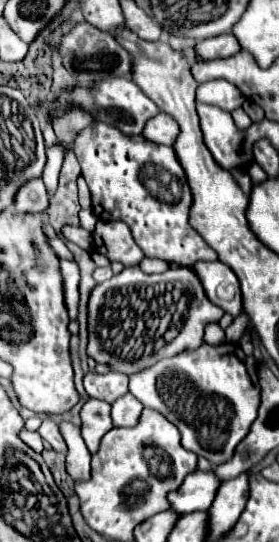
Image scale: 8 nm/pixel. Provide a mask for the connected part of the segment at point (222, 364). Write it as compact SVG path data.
M222 343L218 347L202 345L196 351L186 351L176 357L158 361L154 367L130 377L130 393L148 409L160 411L170 423L174 423L182 435L182 447L206 457L212 465L222 465L232 457L236 445L248 435L250 423L256 419L260 405L260 383L256 375L256 361L244 357L238 343Z

